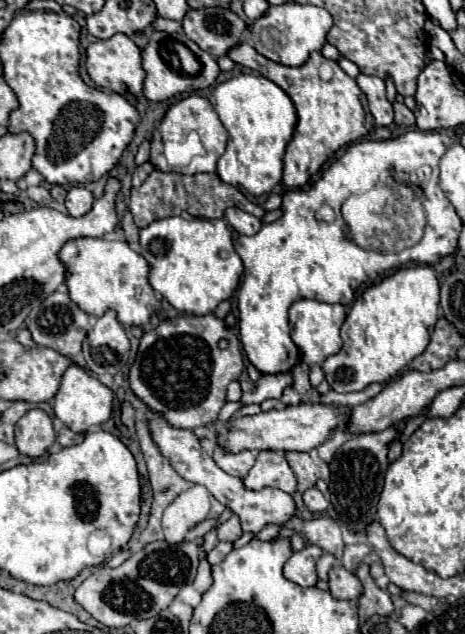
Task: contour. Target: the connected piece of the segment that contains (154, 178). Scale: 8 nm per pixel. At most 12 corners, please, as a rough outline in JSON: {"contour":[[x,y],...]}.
{"contour":[[154,170],[130,194],[138,228],[182,210],[264,216],[218,174]]}

